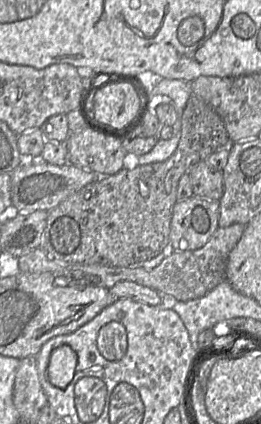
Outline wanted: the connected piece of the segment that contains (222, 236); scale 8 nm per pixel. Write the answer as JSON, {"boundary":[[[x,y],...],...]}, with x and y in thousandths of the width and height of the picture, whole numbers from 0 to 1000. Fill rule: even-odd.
{"boundary":[[[897,526],[835,535],[797,571],[770,585],[724,592],[659,592],[602,630],[559,637],[521,630],[437,630],[383,623],[276,623],[188,608],[157,585],[73,604],[73,637],[88,644],[195,642],[215,653],[276,653],[307,670],[383,670],[425,679],[448,665],[502,663],[582,679],[655,708],[720,710],[785,698],[866,658],[866,630],[881,594],[920,566],[939,531]]]}

